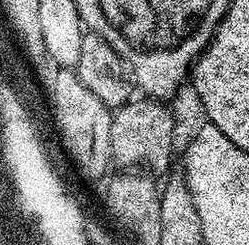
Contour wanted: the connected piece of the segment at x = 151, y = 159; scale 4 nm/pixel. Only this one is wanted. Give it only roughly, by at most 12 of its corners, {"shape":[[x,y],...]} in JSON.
{"shape":[[135,97],[112,114],[120,168],[170,169],[175,119]]}

